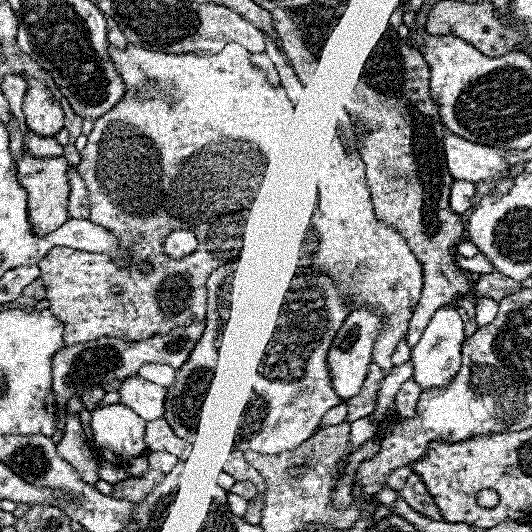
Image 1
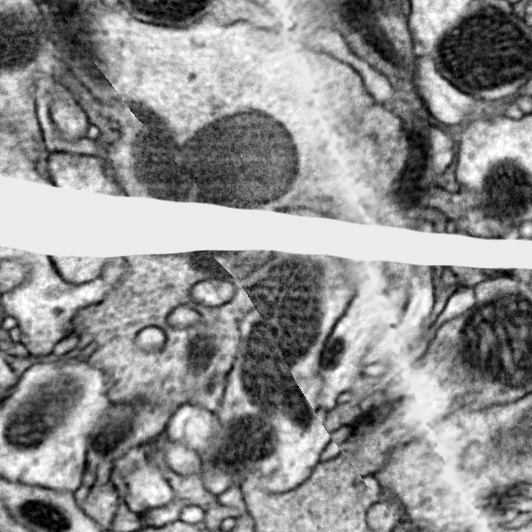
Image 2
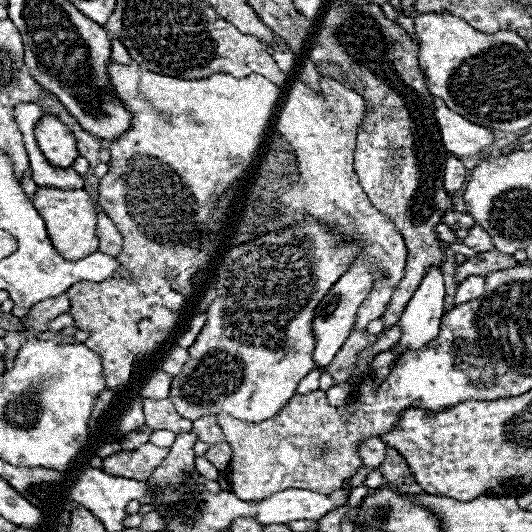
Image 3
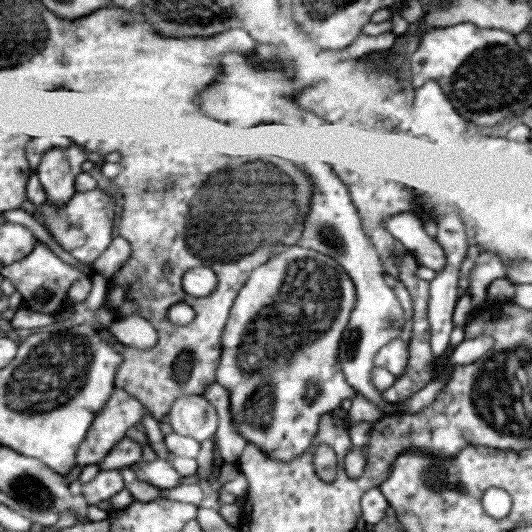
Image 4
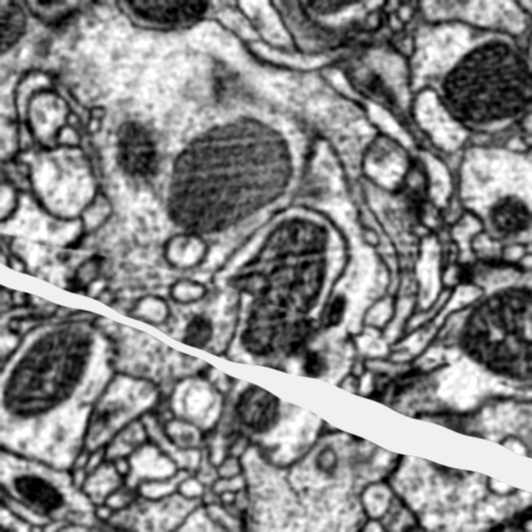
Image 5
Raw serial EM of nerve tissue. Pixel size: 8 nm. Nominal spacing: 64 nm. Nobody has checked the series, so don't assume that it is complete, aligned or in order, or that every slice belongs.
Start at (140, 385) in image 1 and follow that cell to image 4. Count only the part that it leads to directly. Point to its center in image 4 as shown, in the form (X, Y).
(182, 447)

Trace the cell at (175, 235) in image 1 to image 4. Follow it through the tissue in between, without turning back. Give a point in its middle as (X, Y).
(199, 282)

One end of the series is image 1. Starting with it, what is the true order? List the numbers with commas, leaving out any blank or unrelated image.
1, 3, 2, 5, 4

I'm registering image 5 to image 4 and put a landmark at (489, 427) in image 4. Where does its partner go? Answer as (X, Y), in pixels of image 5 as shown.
(481, 368)

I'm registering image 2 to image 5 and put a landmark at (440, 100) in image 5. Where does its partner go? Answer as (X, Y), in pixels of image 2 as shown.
(437, 66)

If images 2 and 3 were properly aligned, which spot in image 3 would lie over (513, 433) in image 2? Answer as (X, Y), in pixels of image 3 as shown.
(527, 421)

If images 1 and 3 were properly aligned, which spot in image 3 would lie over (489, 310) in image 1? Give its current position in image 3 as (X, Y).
(473, 283)

